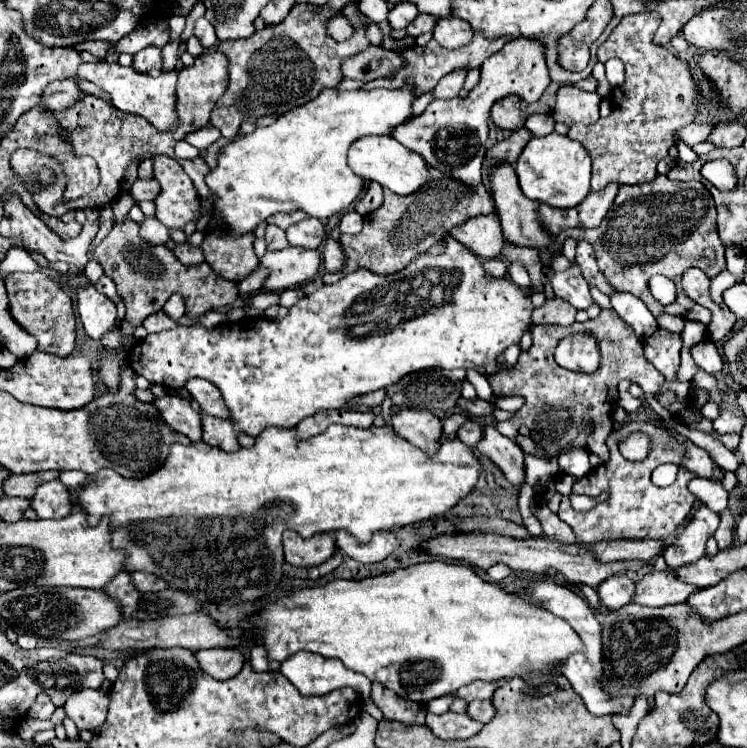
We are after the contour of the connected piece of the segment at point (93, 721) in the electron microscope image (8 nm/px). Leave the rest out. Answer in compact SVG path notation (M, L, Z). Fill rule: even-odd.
M79 689L67 699L63 709L77 729L97 729L107 717L109 697L101 689Z

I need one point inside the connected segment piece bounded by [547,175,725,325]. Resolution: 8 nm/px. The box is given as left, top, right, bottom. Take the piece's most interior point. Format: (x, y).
(674, 223)

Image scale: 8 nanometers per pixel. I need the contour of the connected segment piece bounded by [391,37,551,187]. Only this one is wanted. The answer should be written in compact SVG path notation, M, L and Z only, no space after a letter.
M519 37L509 41L509 45L505 45L499 53L481 65L481 81L467 99L431 101L419 117L413 117L405 125L395 127L391 135L407 149L419 153L427 165L471 187L477 187L481 181L485 141L489 135L489 111L497 99L513 93L527 103L533 103L543 95L551 81L545 63L545 49L545 43L539 39Z

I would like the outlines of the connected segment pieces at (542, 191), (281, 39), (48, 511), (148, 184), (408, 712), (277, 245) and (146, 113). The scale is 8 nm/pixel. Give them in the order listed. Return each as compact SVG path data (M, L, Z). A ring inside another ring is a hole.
M549 133L545 137L531 137L525 149L521 151L515 171L519 177L519 185L529 199L537 199L539 203L567 209L579 205L589 195L589 179L591 179L591 159L579 141L569 139L567 135Z
M347 3L345 15L357 27L355 37L345 43L333 41L325 31L325 21L331 17L329 7L313 7L313 5L295 5L287 19L281 25L267 25L263 31L253 33L249 39L229 39L221 41L217 49L229 59L229 87L223 97L215 103L211 123L221 131L223 137L231 139L237 135L241 123L247 117L259 119L269 113L287 113L305 101L315 99L323 89L337 87L341 77L341 57L353 55L361 49L367 49L369 39L365 35L365 15L359 11L357 3ZM303 9L313 11L313 19L309 23L299 23L297 17ZM223 99L233 99L233 105L223 103Z
M47 481L35 487L35 495L29 499L31 509L39 519L61 519L71 513L69 491L61 481Z
M137 179L137 181L131 185L129 195L131 195L131 199L135 199L137 203L139 203L139 201L157 199L157 195L159 195L159 183L157 183L155 179L149 179L149 181Z
M373 683L371 699L381 709L383 717L389 721L399 721L403 725L425 725L427 707L423 703L415 703L415 701L397 697L393 691L377 683Z
M267 225L265 241L267 241L267 249L269 251L279 251L279 249L289 247L285 231L279 229L279 227L275 227L275 225Z
M97 61L97 63L83 63L79 67L79 75L91 83L95 83L99 89L109 93L113 105L121 111L137 113L149 119L157 129L173 129L177 125L175 117L175 83L177 83L177 69L165 71L159 77L151 77L147 73L137 73L132 66L125 67L119 63L109 61Z

